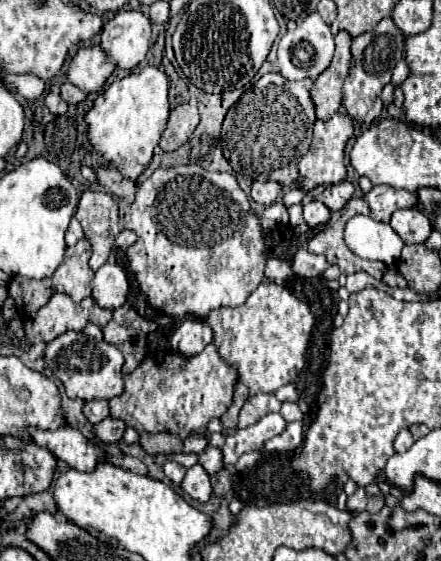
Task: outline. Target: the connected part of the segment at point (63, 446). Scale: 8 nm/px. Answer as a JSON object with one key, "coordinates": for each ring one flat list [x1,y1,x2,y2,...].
{"coordinates":[[67,424,59,426,57,430,41,430,29,426,27,434,37,446,49,448,55,458,67,462,71,468,77,470,95,470,95,462,105,458,101,448,91,444,79,430]]}

